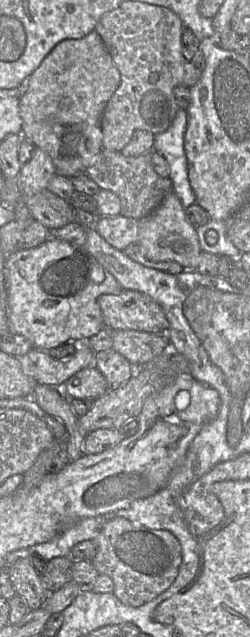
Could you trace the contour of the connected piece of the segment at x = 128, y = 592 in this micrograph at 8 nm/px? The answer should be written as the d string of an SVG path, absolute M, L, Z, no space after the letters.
M113 517L103 524L93 541L96 555L91 564L99 574L113 580L113 594L126 606L140 607L155 599L172 585L178 575L182 548L168 530L151 529L122 517Z

